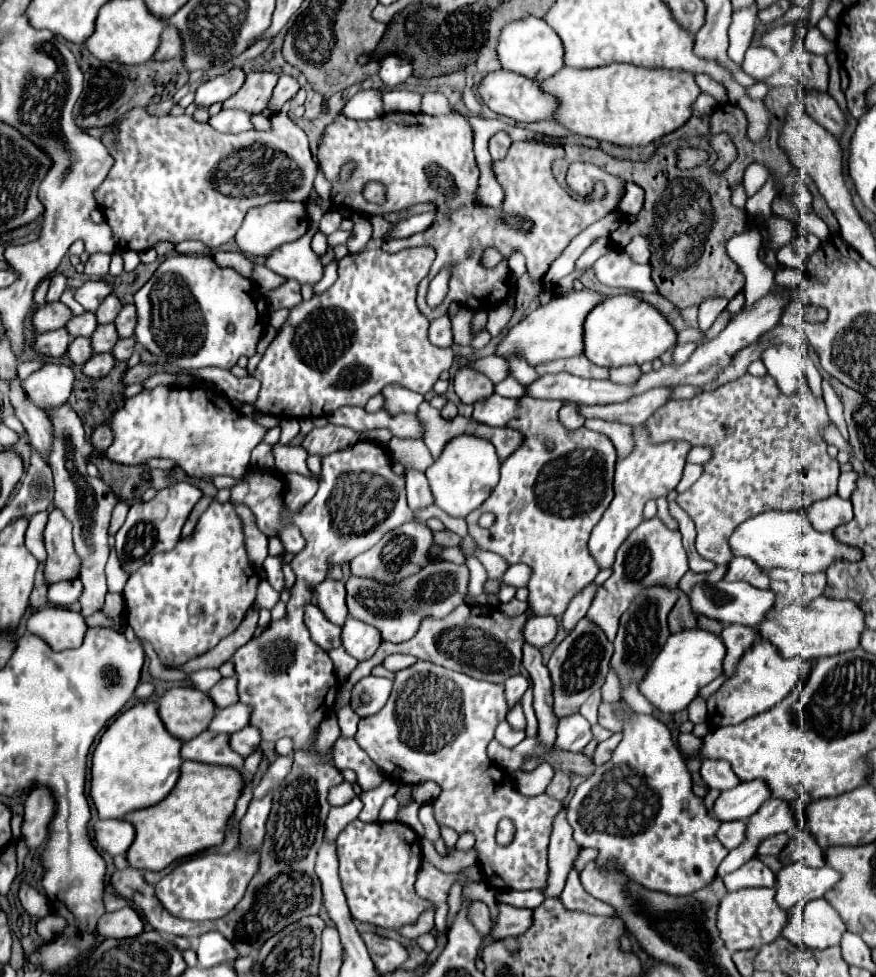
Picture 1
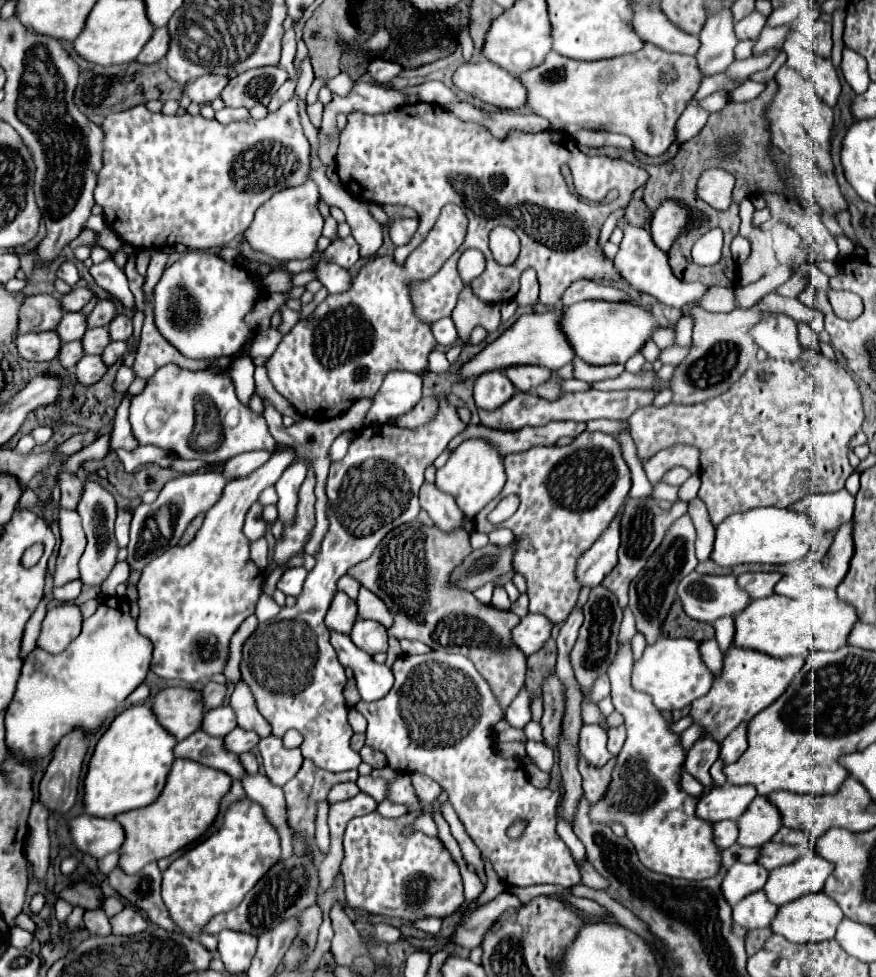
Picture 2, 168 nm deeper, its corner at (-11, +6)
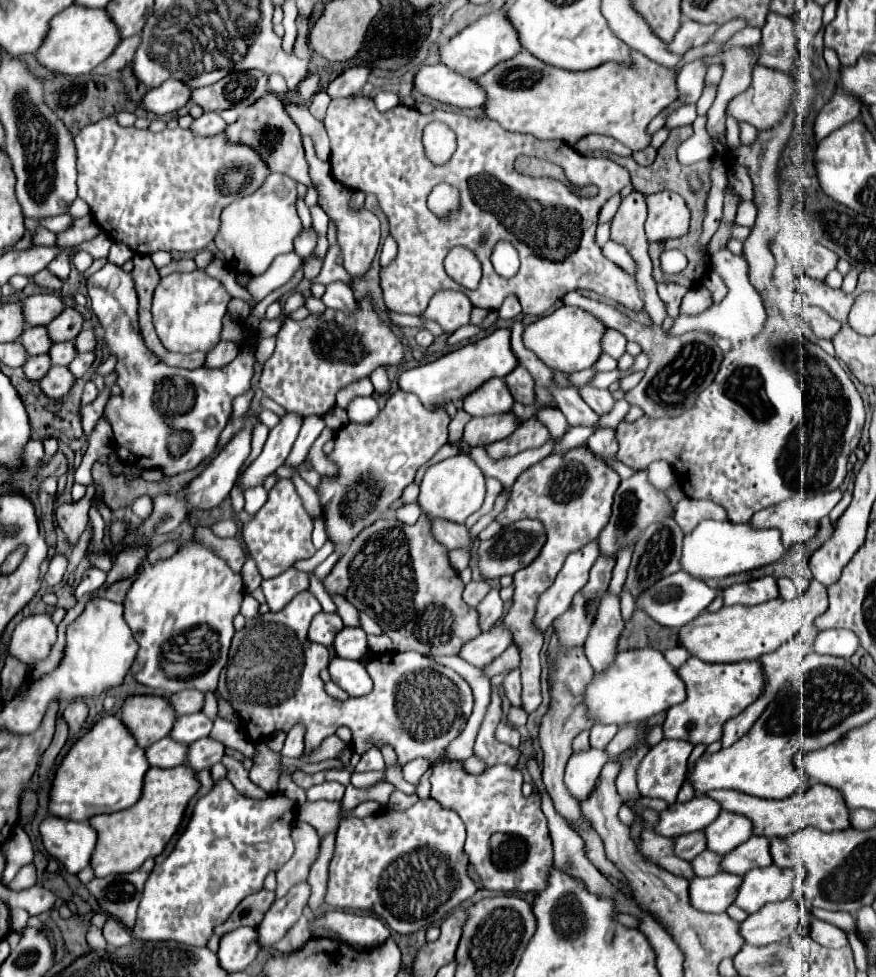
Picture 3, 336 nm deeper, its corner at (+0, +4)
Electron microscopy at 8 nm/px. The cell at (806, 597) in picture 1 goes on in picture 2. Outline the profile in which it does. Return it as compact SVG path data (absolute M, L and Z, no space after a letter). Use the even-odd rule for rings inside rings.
M854 519L840 525L828 553L814 565L814 581L824 587L838 587L846 577L854 555Z

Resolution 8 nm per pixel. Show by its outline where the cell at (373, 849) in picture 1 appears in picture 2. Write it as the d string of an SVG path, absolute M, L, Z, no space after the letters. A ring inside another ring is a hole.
M378 811L356 817L348 823L344 835L344 893L350 909L364 909L384 917L398 917L404 921L416 921L424 917L448 917L464 905L464 887L458 863L438 837L412 833L404 837L400 831L404 825L416 821L416 813L406 813L396 819L384 819ZM408 887L416 887L418 895L414 903L408 901Z

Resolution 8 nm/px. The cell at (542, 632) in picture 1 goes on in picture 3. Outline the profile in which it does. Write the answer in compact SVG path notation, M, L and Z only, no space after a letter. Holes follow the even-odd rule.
M497 623L497 625L493 625L493 629L485 631L479 637L465 643L459 657L463 657L465 661L469 661L477 667L485 667L493 659L497 659L497 655L507 651L513 643L515 643L515 639L513 639L513 635L509 635L509 629L503 627L503 623Z

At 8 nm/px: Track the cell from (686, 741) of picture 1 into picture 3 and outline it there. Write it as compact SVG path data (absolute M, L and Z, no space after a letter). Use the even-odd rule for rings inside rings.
M815 783L801 793L795 793L787 799L777 799L777 801L757 799L757 797L745 795L741 791L709 791L707 797L717 799L723 805L723 809L727 809L727 811L749 817L753 821L755 835L763 835L763 837L789 837L805 827L817 827L821 831L837 831L837 829L851 827L849 809L845 807L843 795L829 785Z

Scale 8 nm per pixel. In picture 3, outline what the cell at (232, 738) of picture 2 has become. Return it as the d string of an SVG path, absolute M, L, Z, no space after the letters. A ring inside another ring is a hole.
M205 737L199 739L195 743L189 745L189 755L187 755L187 765L193 771L203 771L203 769L211 769L215 763L221 761L221 757L225 755L225 745Z

